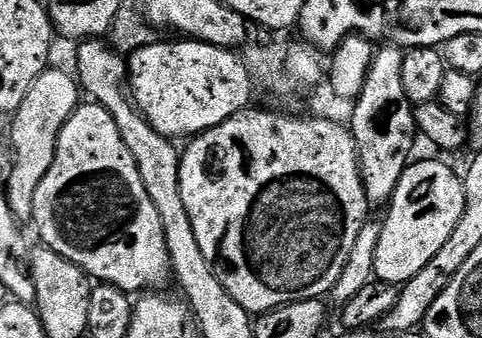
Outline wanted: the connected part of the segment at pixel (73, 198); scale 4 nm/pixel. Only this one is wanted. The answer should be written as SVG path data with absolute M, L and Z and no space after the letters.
M92 101L82 102L71 113L67 125L63 125L63 133L59 133L59 141L55 149L55 161L51 161L51 169L47 169L47 177L39 181L39 189L35 189L35 205L33 206L32 226L37 226L37 235L44 246L49 247L59 257L67 257L79 269L83 269L90 280L97 283L110 283L112 287L117 287L126 293L145 293L150 289L161 289L165 282L170 282L171 268L169 265L169 254L167 253L167 241L163 233L163 221L159 221L159 213L155 209L155 204L151 197L147 197L147 189L143 189L143 177L139 177L139 165L135 165L135 157L131 157L127 145L123 145L123 137L119 137L119 125L111 117L111 113L106 107L100 107L98 103Z

